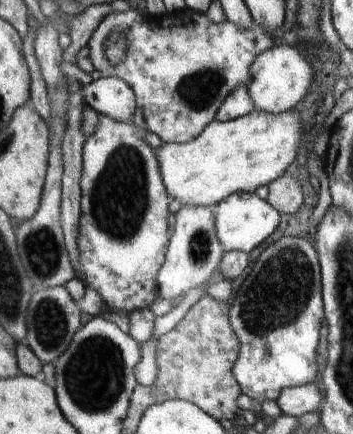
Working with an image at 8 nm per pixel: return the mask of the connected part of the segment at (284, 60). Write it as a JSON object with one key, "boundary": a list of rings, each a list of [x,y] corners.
{"boundary":[[[273,44],[264,50],[251,65],[251,82],[247,84],[247,92],[253,102],[253,110],[265,114],[281,114],[292,109],[303,100],[313,82],[313,66],[309,55],[301,52],[297,46]]]}

